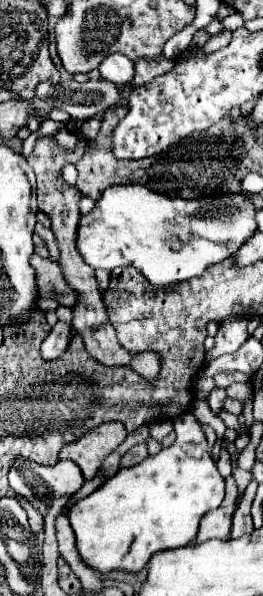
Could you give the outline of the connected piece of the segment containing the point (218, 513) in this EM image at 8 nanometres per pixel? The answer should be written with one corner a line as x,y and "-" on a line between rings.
227,477
227,495
215,511
209,511
201,519
199,535
197,535
195,541
203,543
203,541
209,541
209,539
229,539
231,519
233,519
235,507
237,507
237,485
235,485
233,477

